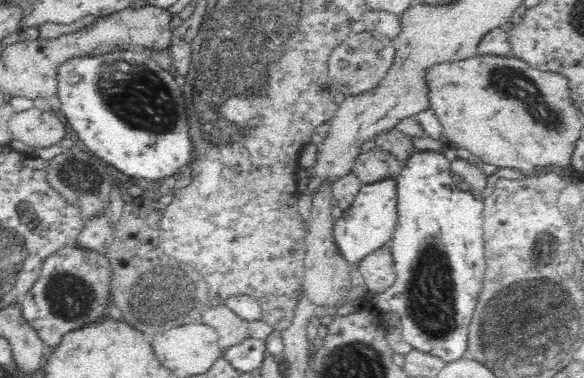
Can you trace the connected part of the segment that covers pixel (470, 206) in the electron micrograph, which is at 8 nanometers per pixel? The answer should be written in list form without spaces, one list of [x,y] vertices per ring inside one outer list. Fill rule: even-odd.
[[[411,149],[406,154],[404,165],[395,178],[399,217],[389,243],[397,278],[386,292],[372,294],[369,300],[382,314],[399,314],[402,335],[413,348],[440,356],[445,362],[464,356],[468,326],[482,288],[485,250],[483,203],[470,194],[467,186],[463,187],[451,164],[443,152],[436,150],[413,152]]]

